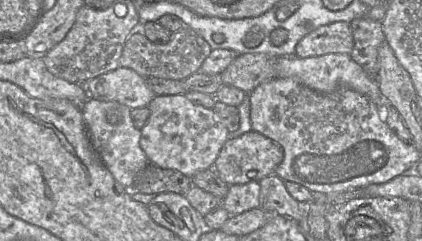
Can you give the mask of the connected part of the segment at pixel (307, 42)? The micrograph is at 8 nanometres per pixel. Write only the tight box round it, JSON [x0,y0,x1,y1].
[295,21,353,58]

